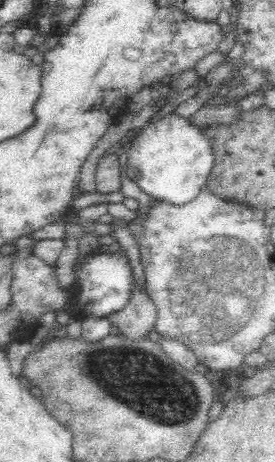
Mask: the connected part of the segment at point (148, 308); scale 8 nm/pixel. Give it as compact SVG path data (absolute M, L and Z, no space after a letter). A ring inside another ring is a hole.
M134 283L126 306L107 317L112 325L119 328L120 335L130 339L143 339L155 328L157 308L150 300L147 291Z

